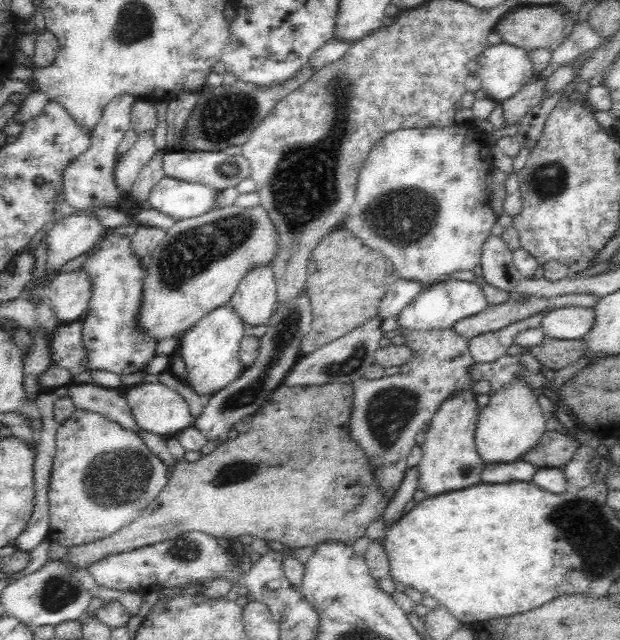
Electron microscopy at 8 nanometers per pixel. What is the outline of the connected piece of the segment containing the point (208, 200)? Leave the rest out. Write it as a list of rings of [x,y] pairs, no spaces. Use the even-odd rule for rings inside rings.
[[[164,176],[150,191],[147,200],[152,210],[179,221],[206,213],[219,192],[220,190],[212,190],[203,184]]]

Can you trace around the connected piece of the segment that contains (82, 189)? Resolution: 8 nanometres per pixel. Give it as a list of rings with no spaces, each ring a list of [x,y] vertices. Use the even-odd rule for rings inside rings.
[[[132,94],[114,98],[104,108],[102,118],[91,130],[90,148],[66,168],[64,182],[62,182],[63,196],[74,210],[84,212],[96,206],[116,209],[120,206],[120,200],[124,199],[124,194],[118,190],[115,181],[116,148],[124,138],[124,133],[131,128],[131,108],[136,99]]]

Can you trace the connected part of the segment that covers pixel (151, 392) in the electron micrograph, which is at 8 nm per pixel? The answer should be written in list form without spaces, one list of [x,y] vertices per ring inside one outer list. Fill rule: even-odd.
[[[152,382],[132,385],[122,389],[128,405],[132,409],[132,415],[140,429],[150,431],[163,436],[176,436],[181,430],[193,423],[194,417],[189,411],[188,403],[177,391],[164,385],[164,383]]]

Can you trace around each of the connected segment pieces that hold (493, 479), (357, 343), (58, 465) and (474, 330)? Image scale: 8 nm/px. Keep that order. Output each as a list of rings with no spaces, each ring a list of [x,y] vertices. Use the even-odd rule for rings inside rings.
[[[519,460],[502,464],[488,462],[484,465],[484,470],[480,474],[480,481],[482,484],[488,485],[519,481],[531,482],[536,470],[538,470],[538,467]]]
[[[374,316],[364,326],[354,328],[348,334],[320,346],[316,352],[299,357],[294,366],[287,372],[281,384],[288,386],[321,385],[329,382],[353,383],[362,378],[369,366],[375,363],[375,352],[380,348],[379,342],[383,334],[380,330],[380,320]]]
[[[74,410],[68,420],[58,425],[56,447],[49,489],[51,533],[48,540],[62,546],[80,546],[118,533],[153,504],[170,478],[164,463],[148,451],[137,434],[95,412]]]
[[[564,294],[554,298],[532,298],[525,303],[510,299],[502,304],[490,304],[482,312],[462,317],[449,326],[449,330],[469,341],[471,338],[487,332],[494,332],[513,322],[533,315],[544,309],[554,310],[565,306],[592,306],[598,297],[591,294]]]

